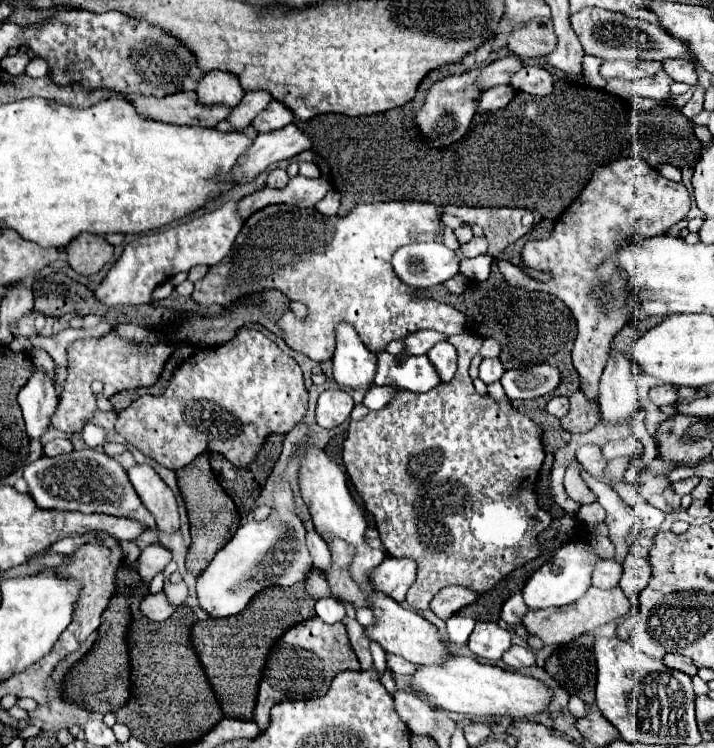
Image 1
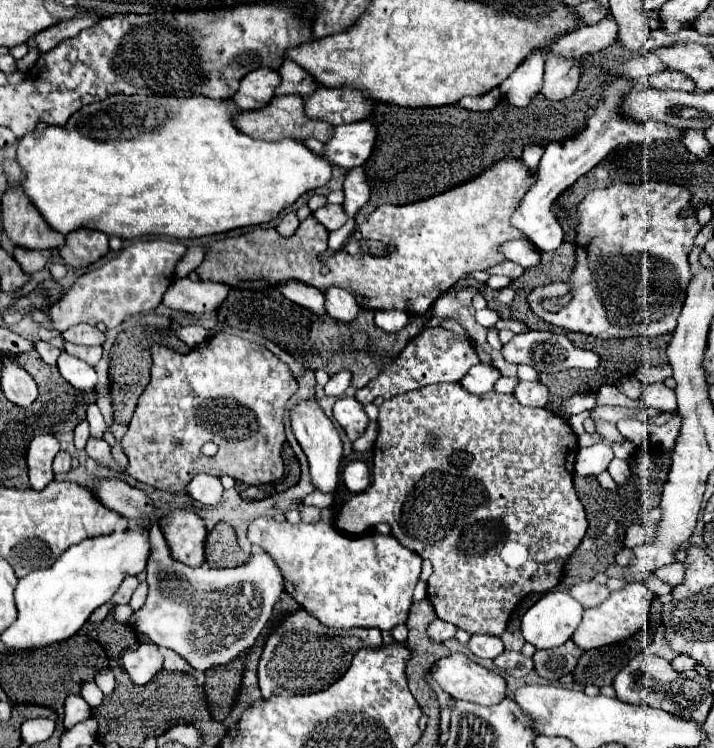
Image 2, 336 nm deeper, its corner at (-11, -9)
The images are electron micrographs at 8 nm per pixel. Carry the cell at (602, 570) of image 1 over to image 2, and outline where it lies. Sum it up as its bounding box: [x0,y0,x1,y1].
[569,581,609,607]

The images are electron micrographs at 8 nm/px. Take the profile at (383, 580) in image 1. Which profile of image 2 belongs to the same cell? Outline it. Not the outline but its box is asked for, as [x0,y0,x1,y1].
[247,509,423,631]

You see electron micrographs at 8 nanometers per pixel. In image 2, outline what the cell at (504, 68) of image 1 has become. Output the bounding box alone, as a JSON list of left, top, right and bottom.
[547,17,617,59]

